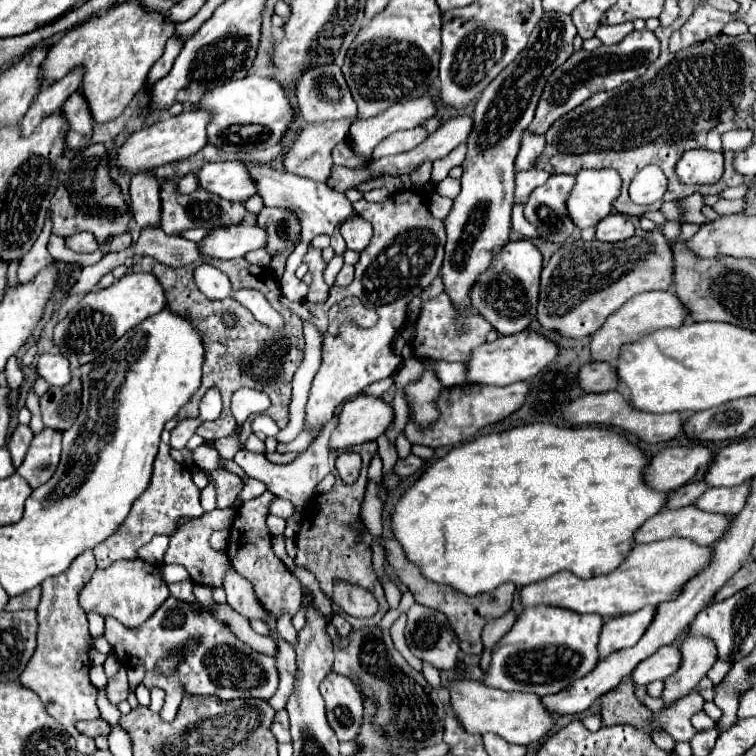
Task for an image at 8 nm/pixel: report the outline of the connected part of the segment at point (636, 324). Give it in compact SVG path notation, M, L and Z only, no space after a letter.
M642 292L634 298L630 298L618 312L608 316L606 324L590 336L590 356L596 362L614 362L618 356L618 350L626 342L634 342L642 338L648 332L660 330L660 328L678 328L682 326L684 318L688 316L688 310L682 306L682 302L670 294L670 292Z

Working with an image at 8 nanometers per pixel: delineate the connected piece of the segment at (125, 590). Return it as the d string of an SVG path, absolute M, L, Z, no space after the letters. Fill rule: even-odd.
M136 558L120 560L104 570L96 570L92 580L80 592L80 606L86 612L96 610L102 616L114 616L128 628L136 628L146 622L168 596L168 584L160 576L160 564L150 564Z

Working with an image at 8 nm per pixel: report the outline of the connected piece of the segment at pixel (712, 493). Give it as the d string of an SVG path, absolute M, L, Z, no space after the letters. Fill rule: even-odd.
M748 484L732 486L732 488L708 488L700 500L696 500L698 508L706 512L720 512L722 516L738 514L748 498Z

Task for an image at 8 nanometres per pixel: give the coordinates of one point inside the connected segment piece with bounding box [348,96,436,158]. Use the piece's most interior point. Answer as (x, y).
(364, 135)

